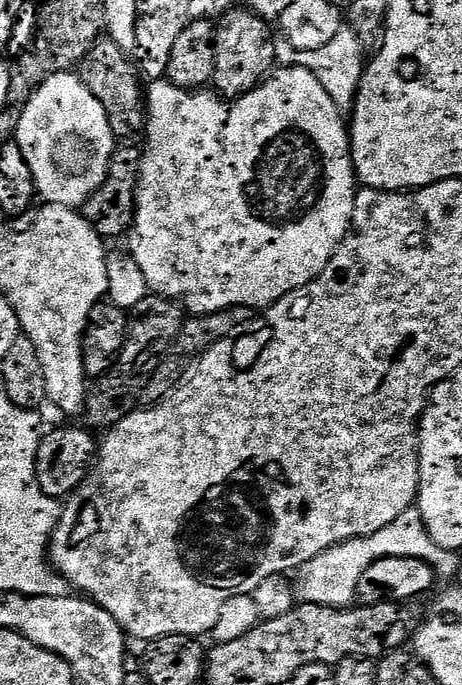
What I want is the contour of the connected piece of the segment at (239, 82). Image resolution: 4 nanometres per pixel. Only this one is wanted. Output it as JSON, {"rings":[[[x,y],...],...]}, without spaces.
{"rings":[[[241,6],[232,11],[223,13],[221,24],[216,28],[216,75],[214,88],[217,93],[228,98],[243,96],[252,91],[257,84],[261,83],[273,71],[276,60],[276,44],[272,41],[272,32],[268,29],[269,21],[248,8]]]}

